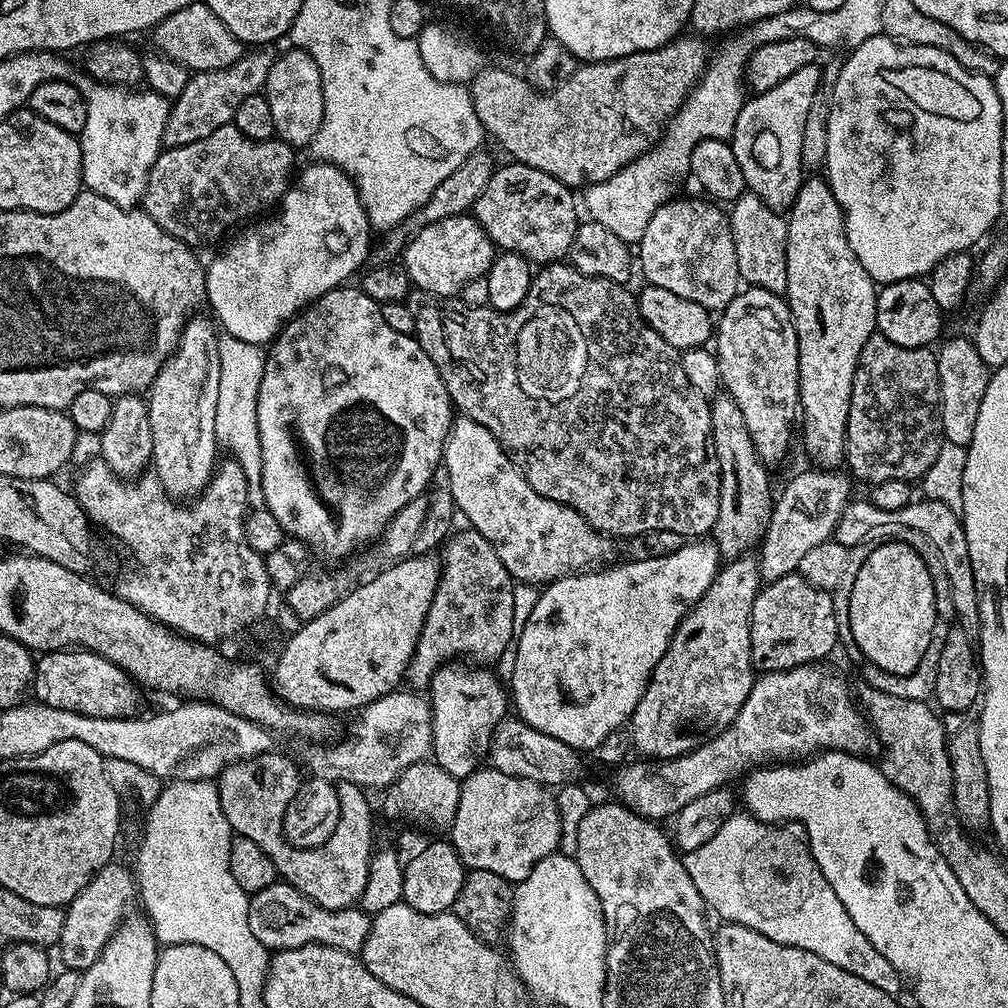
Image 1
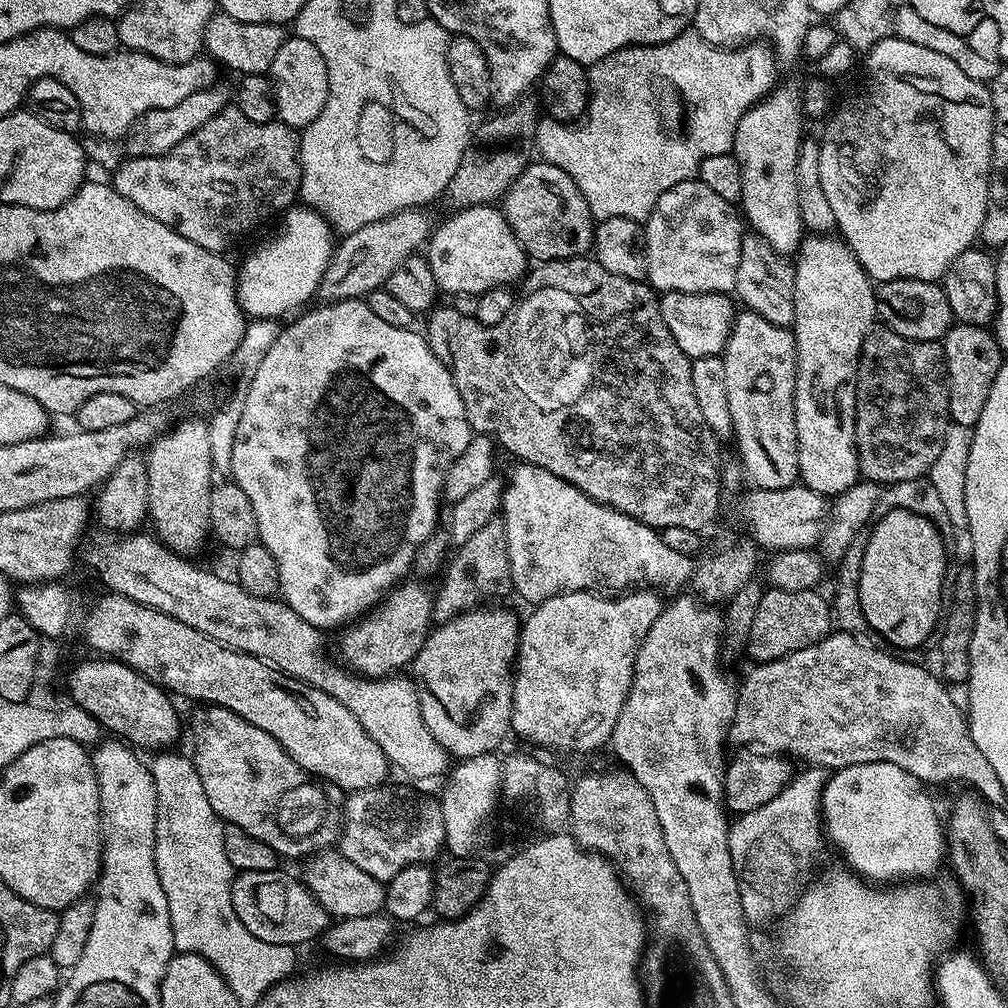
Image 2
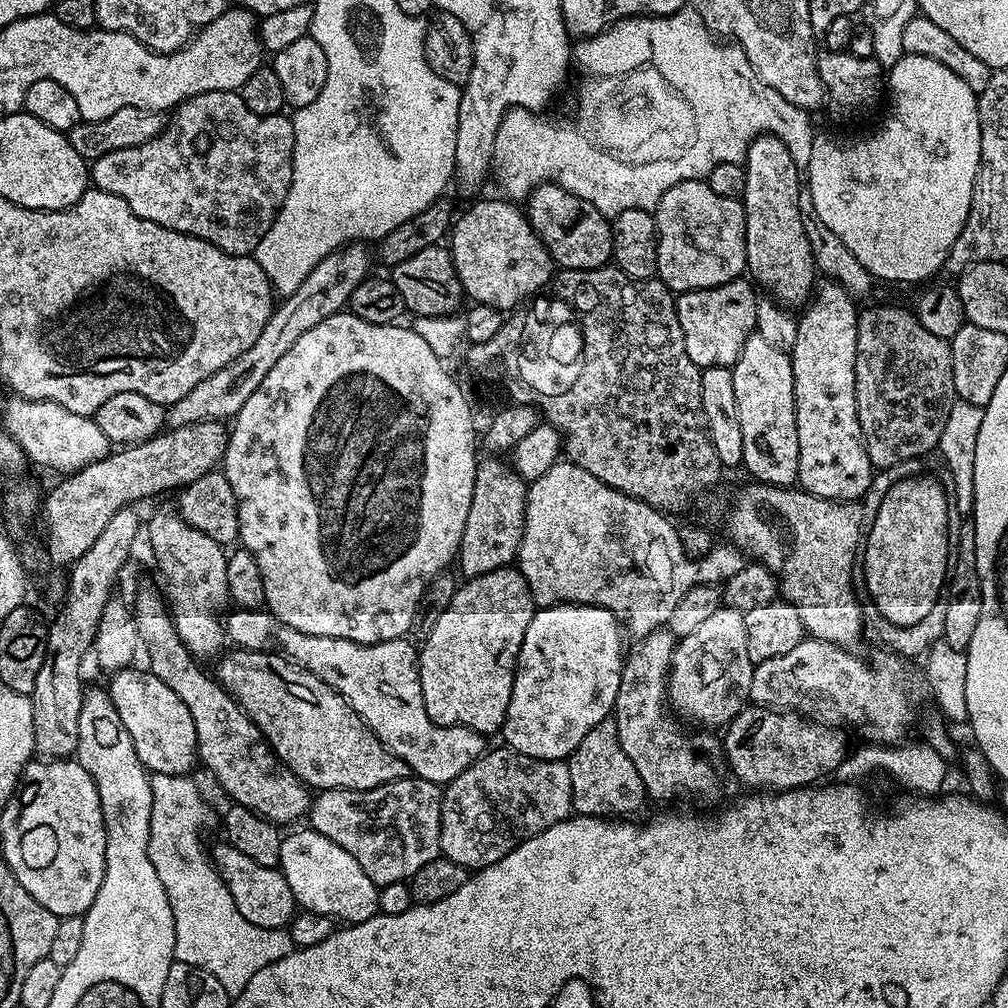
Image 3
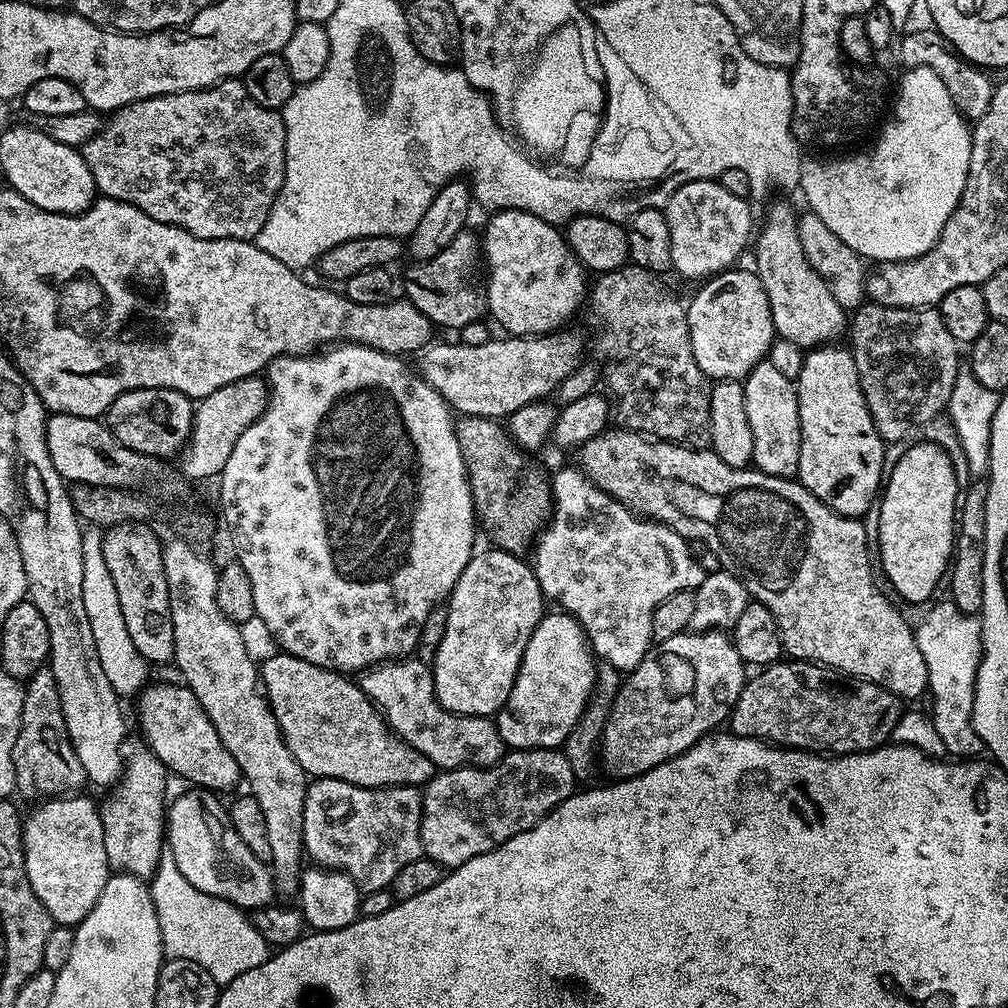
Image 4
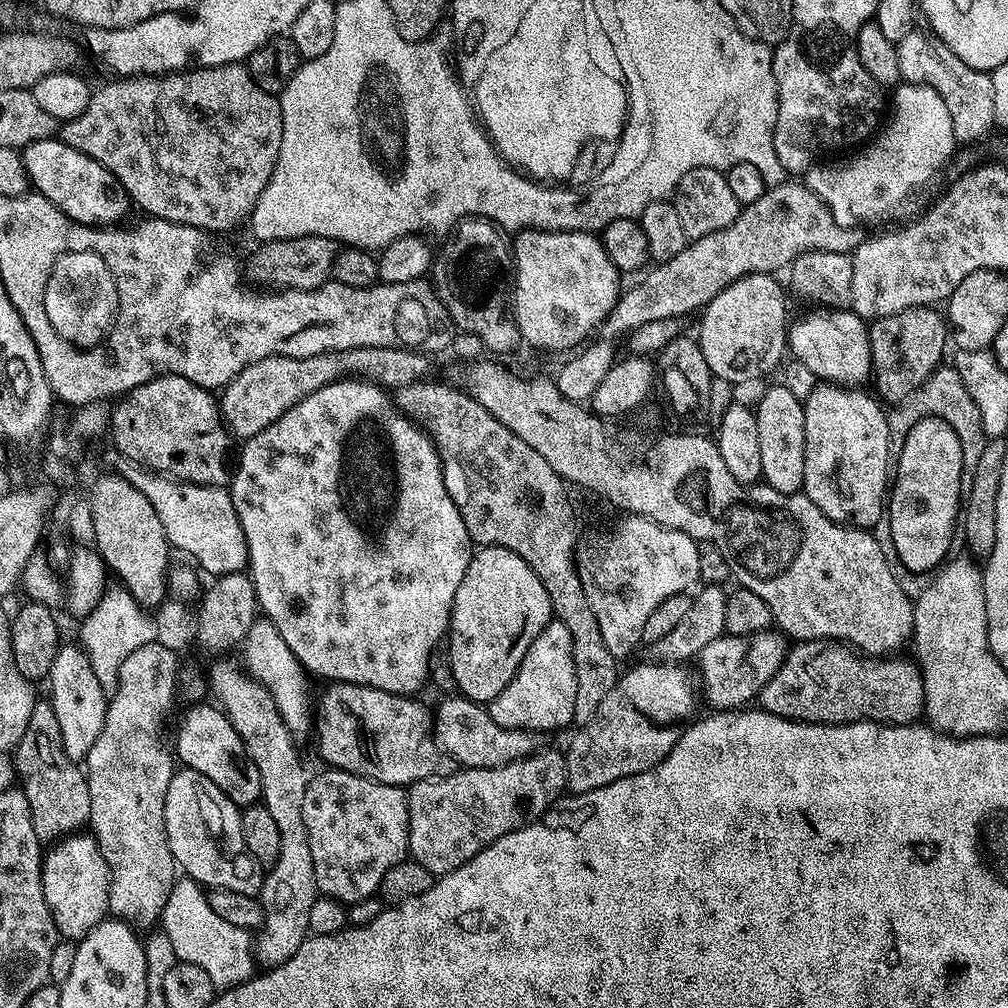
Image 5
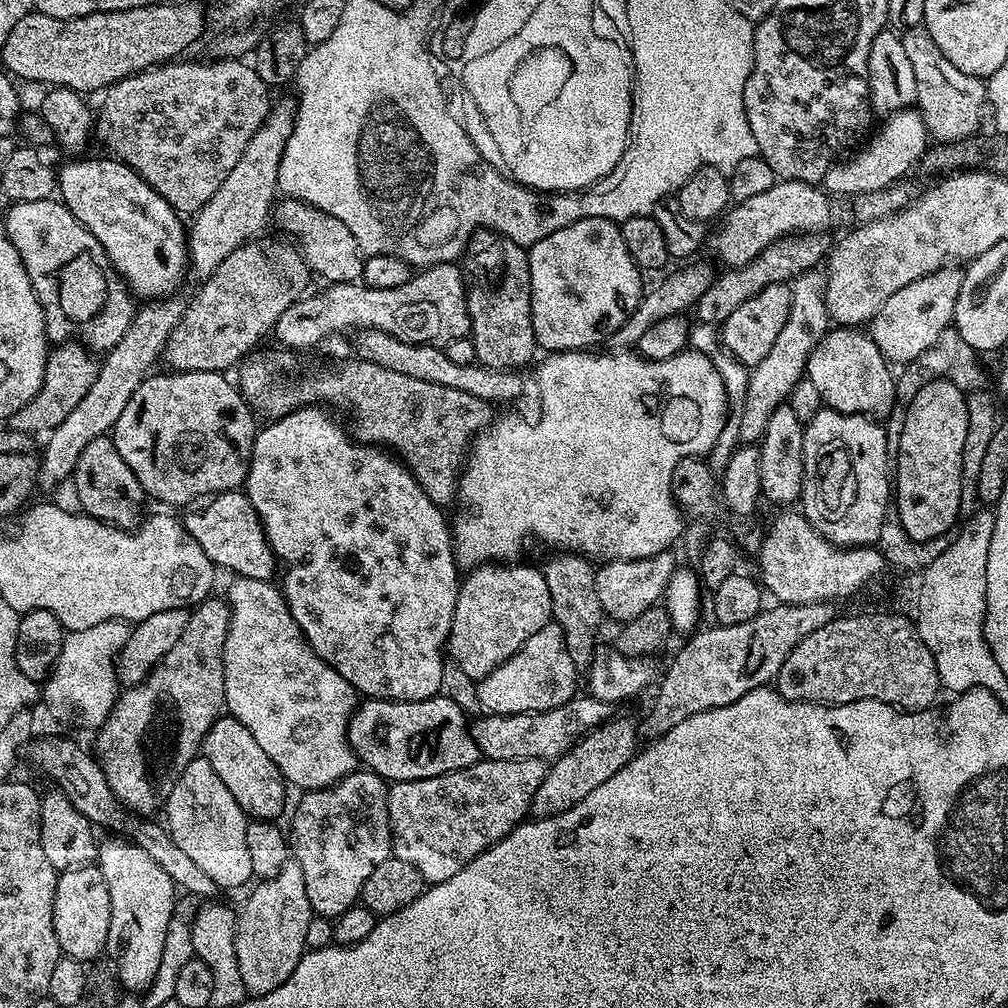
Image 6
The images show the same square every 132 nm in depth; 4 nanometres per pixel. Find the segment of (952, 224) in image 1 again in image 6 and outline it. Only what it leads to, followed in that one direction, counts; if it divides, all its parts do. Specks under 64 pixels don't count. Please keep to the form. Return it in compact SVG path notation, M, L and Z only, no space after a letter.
M915 107L906 108L903 112L891 113L885 120L888 121L867 137L863 147L833 164L830 170L826 170L822 184L829 193L837 197L855 198L864 192L877 192L903 181L904 175L912 167L915 169L919 165L921 158L930 147L928 127L924 124L919 111Z

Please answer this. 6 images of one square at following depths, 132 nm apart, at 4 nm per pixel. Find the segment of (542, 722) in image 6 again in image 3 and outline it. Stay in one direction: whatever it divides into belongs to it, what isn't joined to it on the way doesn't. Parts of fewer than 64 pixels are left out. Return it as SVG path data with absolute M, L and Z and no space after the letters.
M236 608L226 616L226 636L232 640L237 649L249 652L267 652L279 650L295 664L301 664L310 670L322 682L333 688L352 709L368 724L368 728L391 750L395 756L402 758L413 777L446 786L462 770L466 770L472 763L479 760L486 751L485 733L475 732L472 728L442 726L435 724L426 714L426 702L422 698L422 682L420 681L420 658L417 645L411 644L411 639L401 638L390 642L377 644L359 644L350 642L346 638L330 638L322 634L302 634L302 630L294 630L276 619L271 612L258 608Z

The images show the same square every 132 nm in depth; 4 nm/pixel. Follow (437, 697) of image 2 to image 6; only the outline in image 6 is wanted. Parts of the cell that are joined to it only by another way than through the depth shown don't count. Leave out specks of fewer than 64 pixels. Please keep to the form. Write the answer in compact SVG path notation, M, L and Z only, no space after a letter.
M524 563L482 564L461 579L446 652L475 682L502 666L502 662L519 652L532 635L538 634L538 630L552 620L550 586L546 586L543 571Z

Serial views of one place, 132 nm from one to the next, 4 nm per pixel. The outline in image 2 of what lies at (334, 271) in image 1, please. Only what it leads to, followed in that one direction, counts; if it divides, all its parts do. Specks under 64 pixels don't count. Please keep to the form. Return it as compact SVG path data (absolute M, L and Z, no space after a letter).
M293 206L283 213L282 219L284 225L280 233L262 241L241 262L240 268L238 264L236 297L240 311L253 320L275 320L286 312L303 309L309 303L307 300L317 295L322 274L326 274L326 266L334 251L334 229L313 208Z

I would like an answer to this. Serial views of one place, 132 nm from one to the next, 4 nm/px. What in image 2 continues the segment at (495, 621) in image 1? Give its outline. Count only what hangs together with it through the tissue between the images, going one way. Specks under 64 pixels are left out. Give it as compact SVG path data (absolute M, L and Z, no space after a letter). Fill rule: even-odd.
M499 519L491 520L470 542L459 545L451 553L443 573L444 581L434 592L432 601L432 618L436 624L445 624L471 608L487 605L495 596L512 588L512 575L510 574L510 558L506 550L506 534L503 523ZM456 551L456 553L455 553ZM448 570L448 573L446 573Z

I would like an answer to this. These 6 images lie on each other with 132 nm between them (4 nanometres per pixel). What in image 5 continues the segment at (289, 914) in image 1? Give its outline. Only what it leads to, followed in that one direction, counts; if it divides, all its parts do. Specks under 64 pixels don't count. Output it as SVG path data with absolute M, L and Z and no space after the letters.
M181 767L173 771L170 778L170 790L166 790L166 838L176 859L176 867L187 879L196 881L205 889L221 888L222 890L238 890L238 894L250 894L259 897L266 869L250 854L250 846L246 846L246 838L242 838L241 809L206 774L198 774L198 770Z

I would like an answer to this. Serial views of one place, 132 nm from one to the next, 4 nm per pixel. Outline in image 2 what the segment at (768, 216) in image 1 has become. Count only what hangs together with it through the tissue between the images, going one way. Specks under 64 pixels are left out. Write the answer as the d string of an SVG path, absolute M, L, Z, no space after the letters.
M755 234L745 235L742 242L742 254L738 258L738 278L734 289L735 295L745 309L754 314L762 314L766 322L774 322L774 326L791 329L794 322L794 274L796 273L793 261L785 258L781 253L775 252L766 242L766 238Z

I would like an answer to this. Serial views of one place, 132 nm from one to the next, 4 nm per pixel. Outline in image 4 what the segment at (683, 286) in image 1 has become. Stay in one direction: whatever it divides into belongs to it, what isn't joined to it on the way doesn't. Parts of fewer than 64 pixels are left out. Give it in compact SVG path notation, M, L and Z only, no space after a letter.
M691 180L681 184L662 209L670 226L670 258L674 272L700 282L731 269L754 236L752 208L748 202L745 197L730 194L730 190L716 180Z

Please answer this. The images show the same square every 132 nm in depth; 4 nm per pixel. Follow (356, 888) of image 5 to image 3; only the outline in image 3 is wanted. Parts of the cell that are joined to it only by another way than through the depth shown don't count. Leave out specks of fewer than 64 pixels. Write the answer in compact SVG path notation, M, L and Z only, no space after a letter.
M419 778L395 780L370 790L325 788L312 801L310 824L318 834L325 835L338 846L349 851L377 886L399 880L408 882L418 870L422 870L422 866L426 866L426 862L441 855L440 823L443 801L441 785Z

